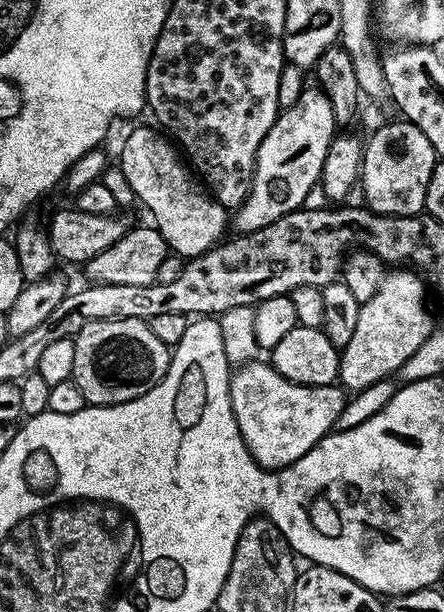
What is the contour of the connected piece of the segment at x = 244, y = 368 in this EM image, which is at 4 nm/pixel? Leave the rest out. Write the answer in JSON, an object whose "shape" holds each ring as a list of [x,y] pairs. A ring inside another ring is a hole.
{"shape":[[[266,361],[243,363],[230,376],[230,400],[236,417],[236,425],[240,429],[240,437],[244,437],[244,445],[261,467],[277,469],[295,463],[304,453],[311,451],[325,435],[335,430],[340,413],[346,407],[347,392],[341,386],[309,387],[288,381],[288,377],[280,377],[276,369]]]}

